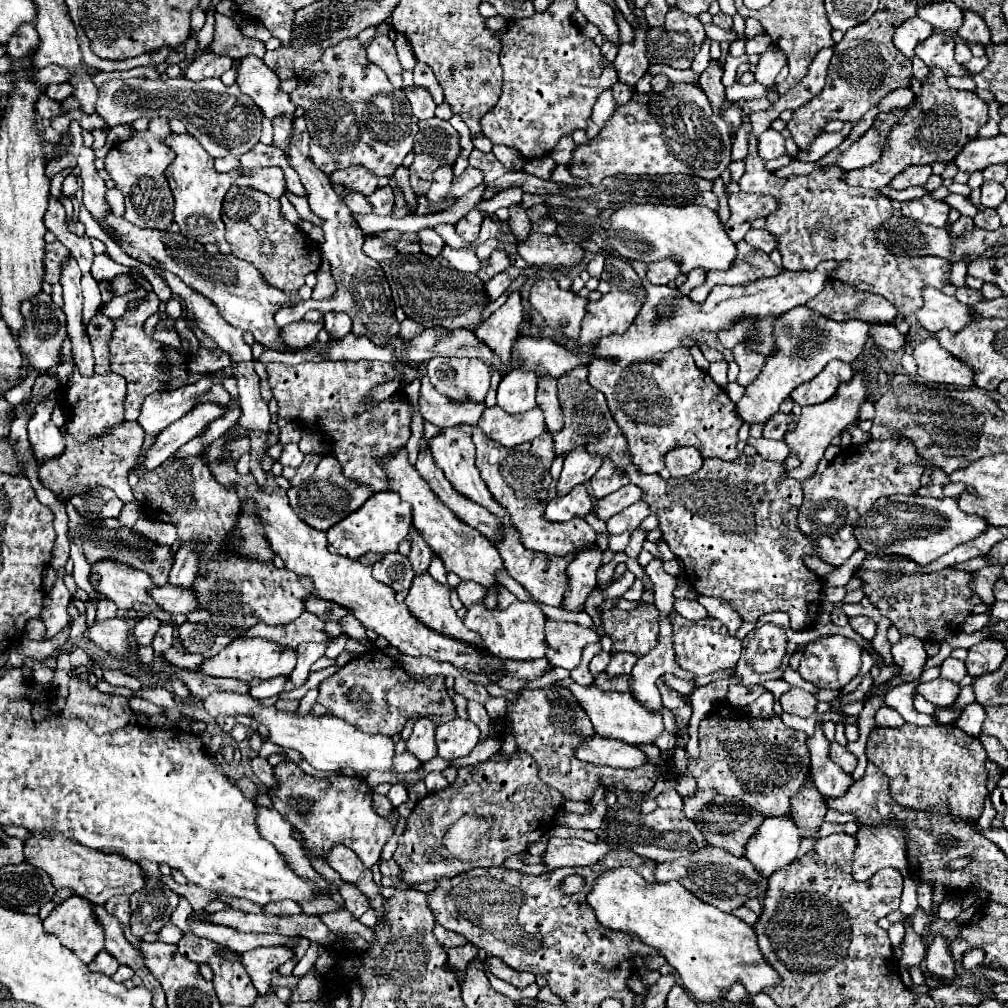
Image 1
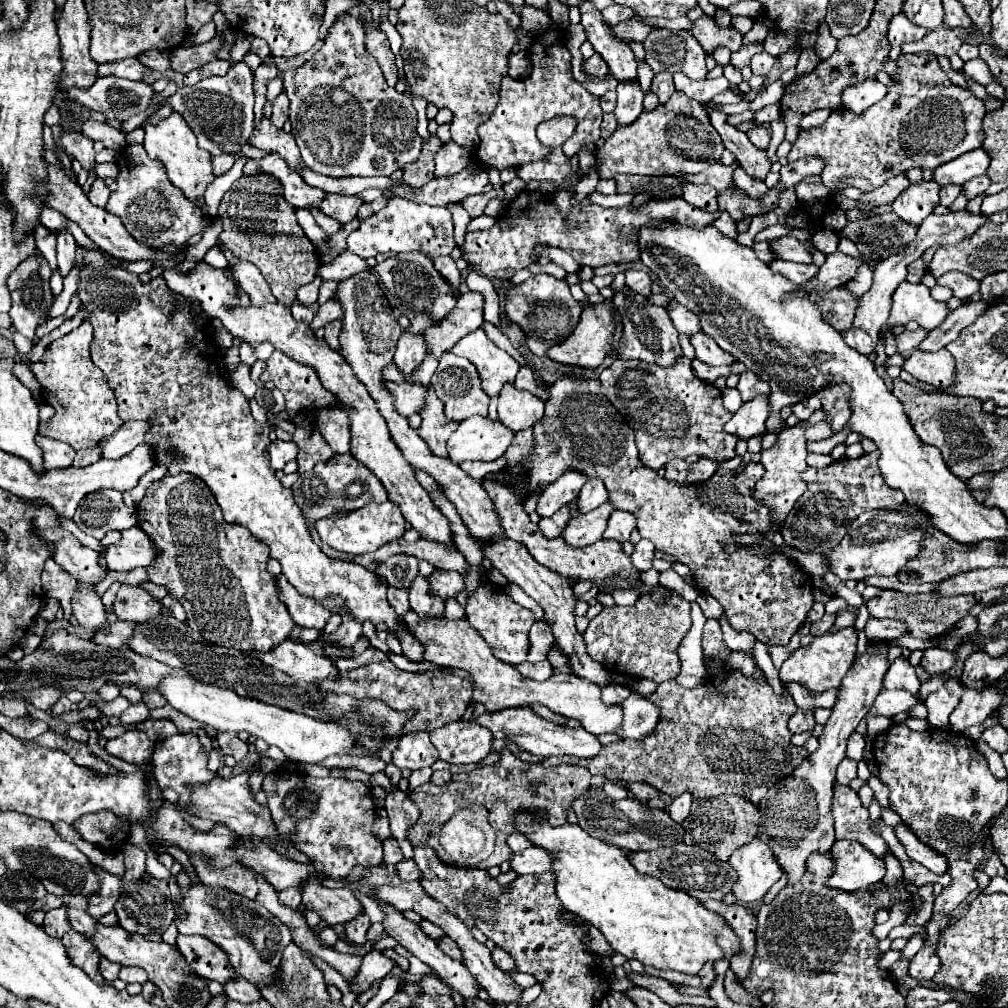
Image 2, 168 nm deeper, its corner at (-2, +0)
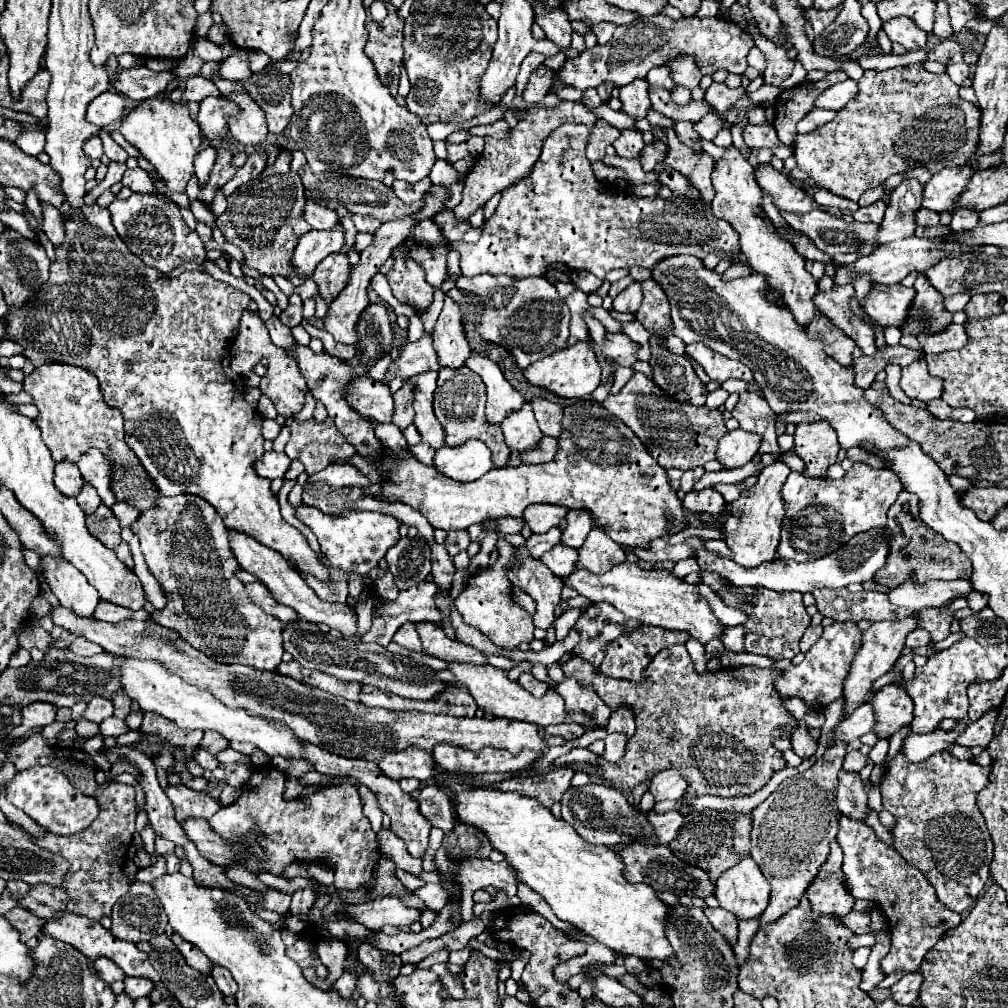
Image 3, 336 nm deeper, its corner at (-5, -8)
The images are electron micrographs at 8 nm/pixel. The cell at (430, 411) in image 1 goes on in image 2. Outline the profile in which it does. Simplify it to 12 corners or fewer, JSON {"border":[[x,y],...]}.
{"border":[[386,383],[400,415],[422,413],[426,387]]}

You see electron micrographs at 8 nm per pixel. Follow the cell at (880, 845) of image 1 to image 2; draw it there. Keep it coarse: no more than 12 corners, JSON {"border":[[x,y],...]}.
{"border":[[836,841],[826,885],[856,891],[884,879],[884,859]]}

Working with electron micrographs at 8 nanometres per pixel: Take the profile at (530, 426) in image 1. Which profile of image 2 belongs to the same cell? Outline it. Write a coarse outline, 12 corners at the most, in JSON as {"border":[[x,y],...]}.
{"border":[[474,415],[448,439],[452,463],[494,461],[514,441],[500,421]]}

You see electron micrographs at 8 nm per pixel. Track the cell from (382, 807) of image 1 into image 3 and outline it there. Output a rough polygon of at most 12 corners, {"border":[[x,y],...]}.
{"border":[[401,869],[396,876],[409,895],[425,885],[419,877]]}

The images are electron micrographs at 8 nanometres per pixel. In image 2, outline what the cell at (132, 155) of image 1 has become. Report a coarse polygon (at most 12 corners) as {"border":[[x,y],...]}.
{"border":[[146,155],[118,157],[106,211],[148,247],[186,247],[202,211]]}

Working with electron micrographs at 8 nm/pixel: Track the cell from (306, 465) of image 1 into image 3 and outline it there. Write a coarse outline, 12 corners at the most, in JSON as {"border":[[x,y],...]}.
{"border":[[333,419],[291,423],[289,459],[311,475],[355,447]]}

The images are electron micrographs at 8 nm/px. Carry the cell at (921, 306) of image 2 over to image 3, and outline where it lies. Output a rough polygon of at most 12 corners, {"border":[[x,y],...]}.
{"border":[[871,285],[863,311],[881,327],[899,327],[913,287]]}

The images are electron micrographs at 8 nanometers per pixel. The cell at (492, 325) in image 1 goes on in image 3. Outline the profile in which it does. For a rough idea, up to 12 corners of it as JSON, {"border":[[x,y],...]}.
{"border":[[485,355],[465,363],[487,385],[487,421],[501,425],[525,399]]}

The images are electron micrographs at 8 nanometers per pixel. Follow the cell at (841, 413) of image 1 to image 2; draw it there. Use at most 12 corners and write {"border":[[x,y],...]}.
{"border":[[826,411],[780,431],[762,451],[766,473],[754,497],[782,523],[806,491],[806,427],[826,421]]}

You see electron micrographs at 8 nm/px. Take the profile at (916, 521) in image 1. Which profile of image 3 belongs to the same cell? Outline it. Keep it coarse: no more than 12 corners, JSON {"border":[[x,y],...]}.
{"border":[[885,529],[859,533],[827,557],[755,569],[689,537],[701,571],[739,585],[807,593],[871,581],[885,565]]}

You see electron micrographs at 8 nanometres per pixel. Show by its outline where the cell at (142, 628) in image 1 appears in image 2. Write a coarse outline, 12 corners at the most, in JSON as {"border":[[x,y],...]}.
{"border":[[116,621],[96,633],[92,641],[122,647],[138,623]]}

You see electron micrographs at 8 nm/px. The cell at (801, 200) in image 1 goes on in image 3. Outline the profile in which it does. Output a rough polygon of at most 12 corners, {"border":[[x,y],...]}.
{"border":[[713,105],[701,121],[695,131],[707,141],[725,127],[725,121],[713,113]]}

